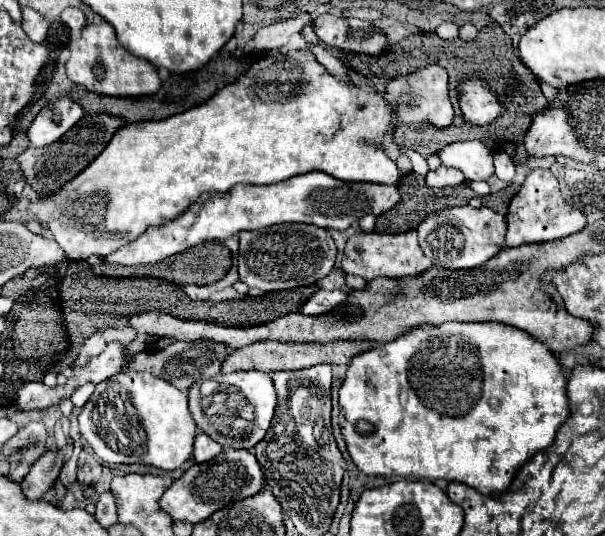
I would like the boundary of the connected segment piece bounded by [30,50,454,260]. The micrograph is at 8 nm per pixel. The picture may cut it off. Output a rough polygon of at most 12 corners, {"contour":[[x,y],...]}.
{"contour":[[274,52],[126,124],[30,202],[74,260],[202,192],[304,172],[398,184],[388,126],[448,126],[448,74],[340,84]]}

